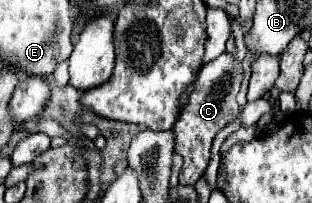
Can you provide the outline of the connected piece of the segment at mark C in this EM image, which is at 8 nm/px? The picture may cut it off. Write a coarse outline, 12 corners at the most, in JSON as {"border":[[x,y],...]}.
{"border":[[204,64],[174,124],[180,184],[210,162],[216,134],[236,118],[242,66]]}

